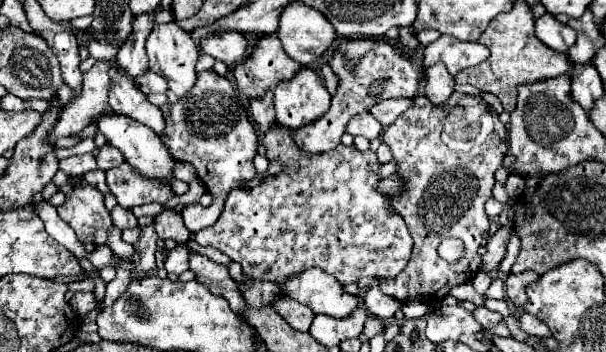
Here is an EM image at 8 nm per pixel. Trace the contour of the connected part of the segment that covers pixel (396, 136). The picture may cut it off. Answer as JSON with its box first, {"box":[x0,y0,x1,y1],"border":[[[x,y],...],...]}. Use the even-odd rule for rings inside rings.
{"box":[379,93,509,303],"border":[[[453,93],[445,105],[433,105],[425,95],[417,95],[413,97],[413,105],[405,113],[401,113],[393,125],[385,129],[383,141],[393,153],[393,161],[397,165],[395,175],[399,175],[405,183],[405,191],[401,195],[389,195],[389,209],[403,217],[415,245],[407,267],[395,277],[379,279],[379,289],[383,295],[389,295],[401,303],[439,303],[445,295],[449,295],[455,285],[471,281],[473,275],[479,271],[481,255],[477,253],[477,249],[483,241],[483,233],[489,231],[489,217],[483,211],[483,205],[491,197],[491,189],[495,185],[493,175],[501,167],[503,157],[509,151],[507,127],[499,121],[499,115],[493,111],[493,107],[487,105],[481,97]],[[445,237],[459,237],[465,245],[463,257],[455,263],[441,259],[437,253],[437,247]]]}

